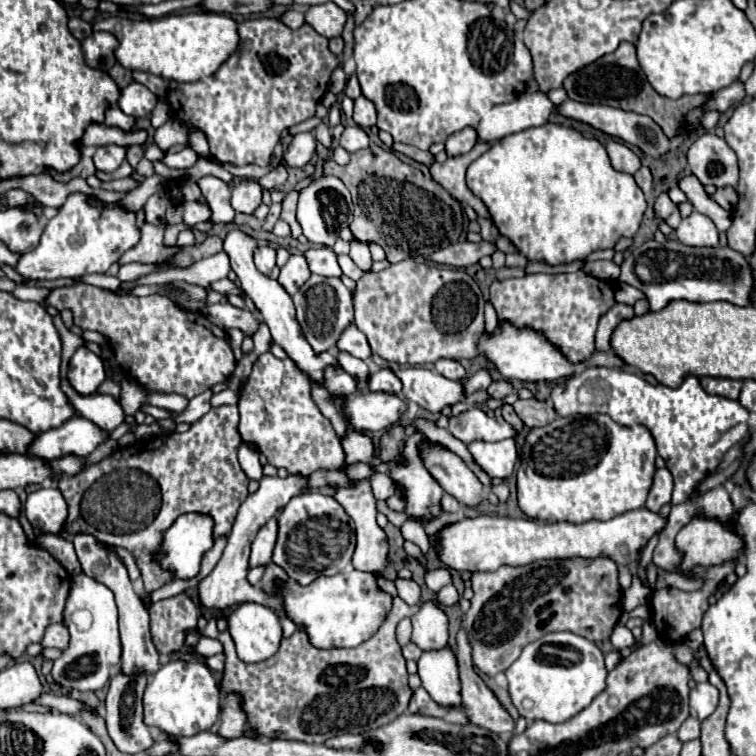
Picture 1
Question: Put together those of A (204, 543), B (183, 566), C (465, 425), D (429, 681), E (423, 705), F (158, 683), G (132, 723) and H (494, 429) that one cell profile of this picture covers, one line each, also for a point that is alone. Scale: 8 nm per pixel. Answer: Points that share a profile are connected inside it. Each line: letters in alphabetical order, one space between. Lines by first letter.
A B
C H
D
E
F
G

